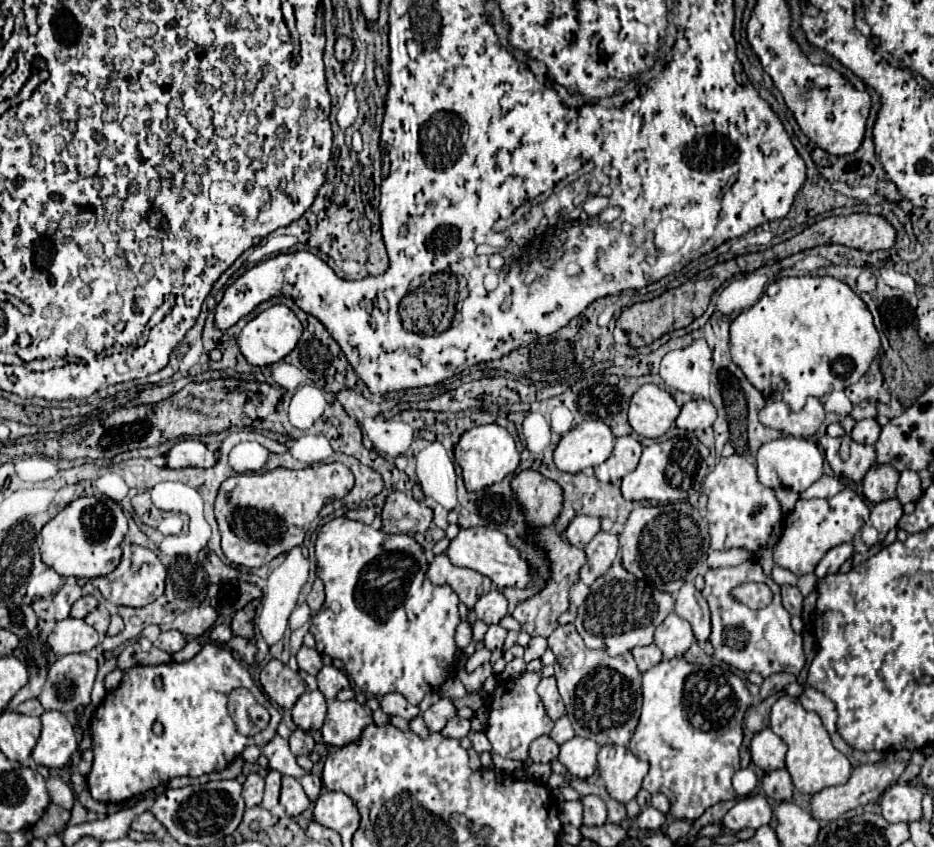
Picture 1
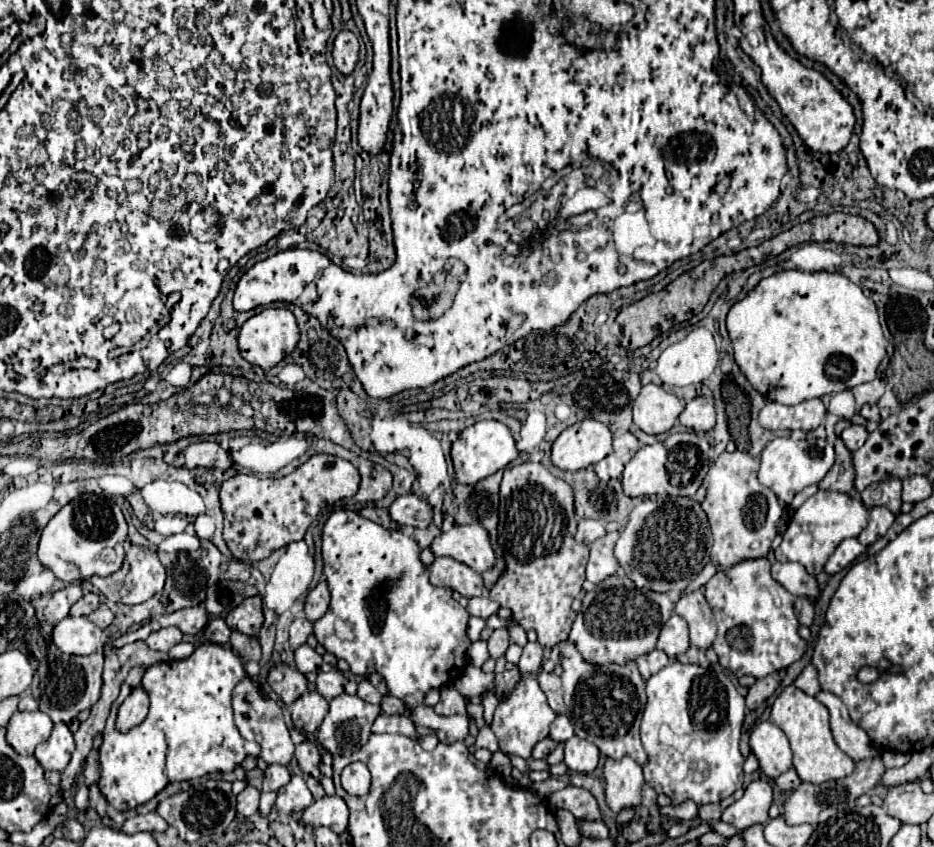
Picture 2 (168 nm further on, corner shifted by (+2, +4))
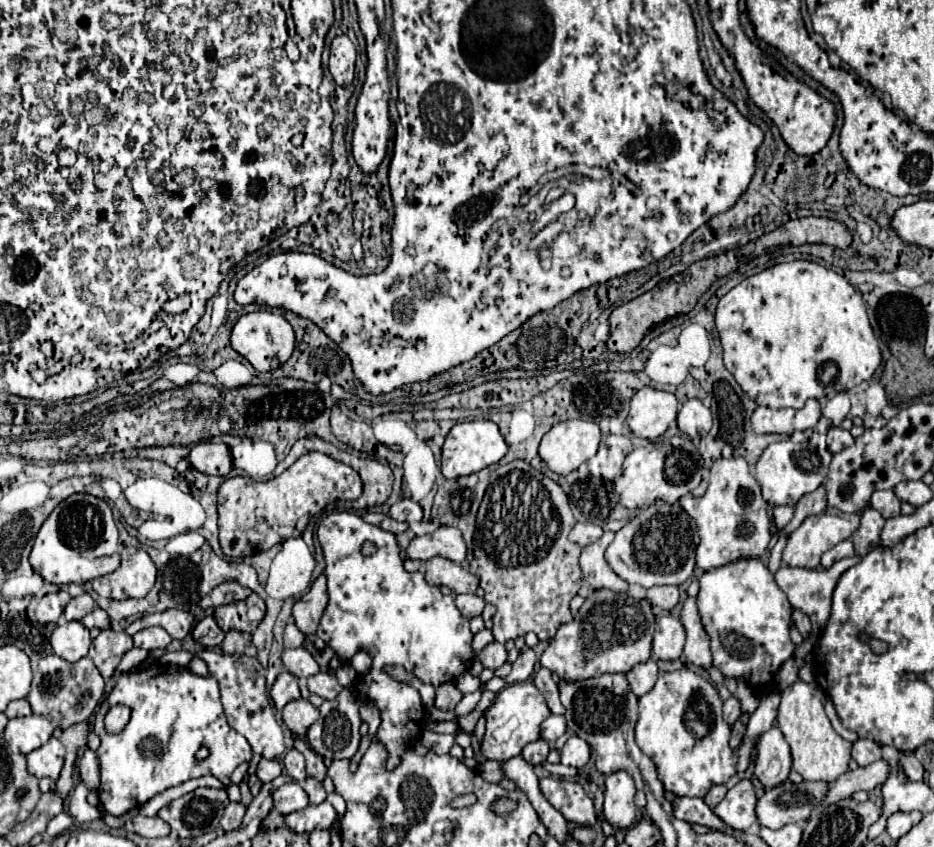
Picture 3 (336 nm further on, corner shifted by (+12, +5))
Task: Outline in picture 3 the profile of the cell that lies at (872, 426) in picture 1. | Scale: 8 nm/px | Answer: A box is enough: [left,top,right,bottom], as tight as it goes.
[828,425,854,453]

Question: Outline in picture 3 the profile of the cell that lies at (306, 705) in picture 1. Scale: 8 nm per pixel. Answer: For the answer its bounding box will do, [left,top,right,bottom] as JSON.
[282,699,320,737]

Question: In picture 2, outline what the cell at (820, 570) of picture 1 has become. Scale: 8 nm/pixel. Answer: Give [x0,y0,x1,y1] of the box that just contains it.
[824,538,866,574]

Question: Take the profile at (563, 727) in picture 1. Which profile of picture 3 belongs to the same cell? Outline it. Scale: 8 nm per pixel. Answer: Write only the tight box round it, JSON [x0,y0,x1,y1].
[542,715,566,743]

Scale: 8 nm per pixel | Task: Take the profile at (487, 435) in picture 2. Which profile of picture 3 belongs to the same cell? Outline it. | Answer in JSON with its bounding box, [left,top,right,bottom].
[442,421,508,479]

